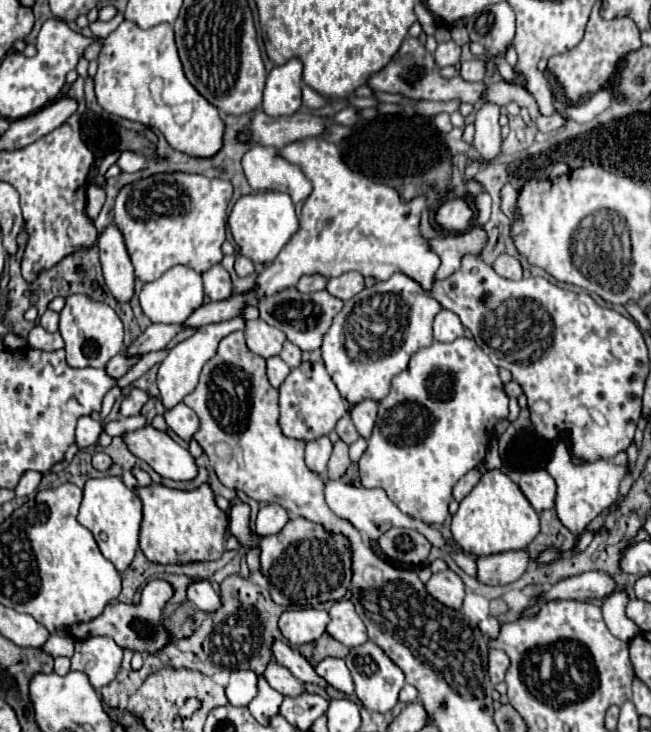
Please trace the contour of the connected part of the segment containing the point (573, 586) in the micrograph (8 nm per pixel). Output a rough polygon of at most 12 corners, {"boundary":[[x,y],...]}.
{"boundary":[[604,571],[562,579],[542,595],[606,599],[616,581]]}

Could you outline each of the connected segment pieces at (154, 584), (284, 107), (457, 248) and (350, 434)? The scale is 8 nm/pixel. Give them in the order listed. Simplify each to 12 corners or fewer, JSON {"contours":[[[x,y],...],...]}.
{"contours":[[[150,581],[138,605],[110,603],[68,627],[76,641],[112,637],[118,647],[158,653],[174,587]],[[302,63],[274,65],[264,87],[266,115],[302,105]],[[486,231],[428,239],[442,259],[434,277],[458,271],[464,255],[480,257]],[[344,415],[336,423],[336,433],[344,443],[356,441],[360,435],[350,419]]]}

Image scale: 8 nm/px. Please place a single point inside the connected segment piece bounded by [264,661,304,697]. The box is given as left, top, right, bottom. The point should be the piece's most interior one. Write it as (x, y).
(276, 675)

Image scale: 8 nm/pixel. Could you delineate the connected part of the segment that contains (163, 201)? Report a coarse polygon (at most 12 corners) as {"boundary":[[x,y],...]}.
{"boundary":[[230,181],[124,187],[114,213],[136,277],[220,263]]}

